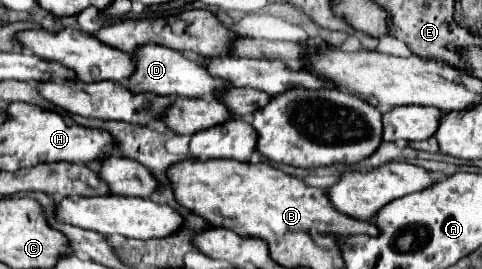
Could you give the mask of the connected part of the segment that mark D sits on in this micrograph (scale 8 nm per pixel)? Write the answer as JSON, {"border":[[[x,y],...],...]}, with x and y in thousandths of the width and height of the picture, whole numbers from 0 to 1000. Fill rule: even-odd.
{"border":[[[332,167],[282,175],[282,190],[274,197],[274,234],[278,234],[278,264],[266,286],[266,301],[257,301],[261,331],[270,331],[274,346],[307,338],[307,346],[344,353],[344,361],[423,361],[423,353],[440,361],[444,338],[456,338],[473,316],[469,301],[436,286],[407,219],[382,212],[369,190],[357,190],[357,182],[332,175]]]}

